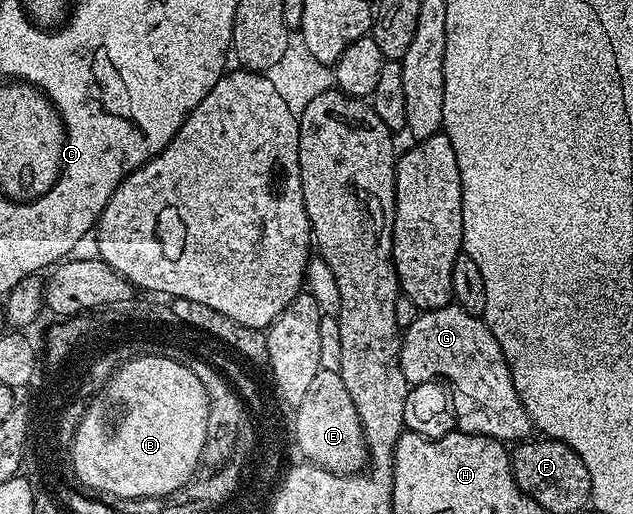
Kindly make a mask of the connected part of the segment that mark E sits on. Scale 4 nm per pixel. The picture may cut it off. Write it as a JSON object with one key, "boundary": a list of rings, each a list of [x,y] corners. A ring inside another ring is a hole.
{"boundary":[[[321,368],[311,379],[308,392],[302,400],[298,414],[298,440],[306,454],[316,458],[315,466],[320,466],[330,473],[352,476],[359,473],[369,461],[369,447],[363,436],[359,413],[348,395],[348,388],[338,372]]]}

